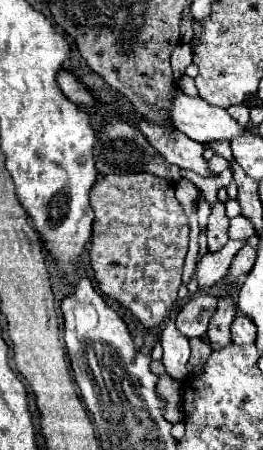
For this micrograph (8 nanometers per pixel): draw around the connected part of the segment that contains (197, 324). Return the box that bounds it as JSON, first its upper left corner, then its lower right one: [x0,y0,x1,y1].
[176,291,218,339]

